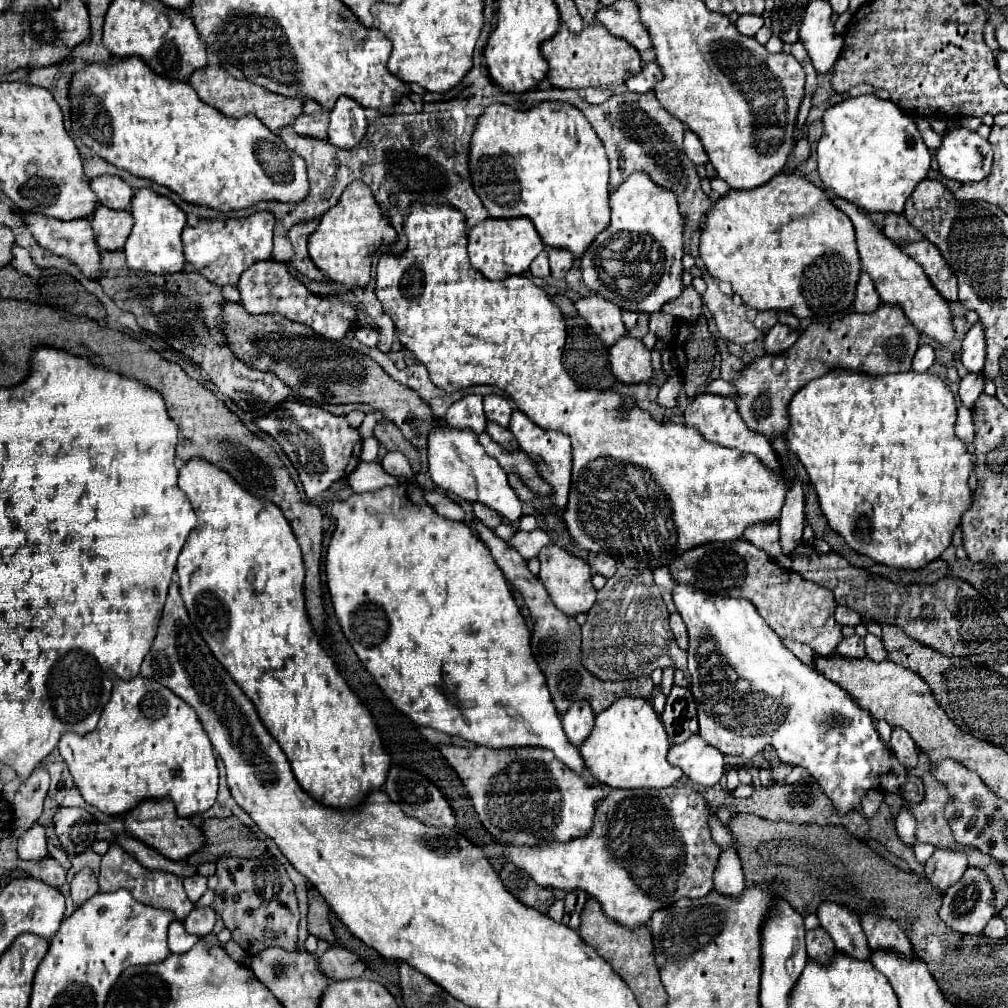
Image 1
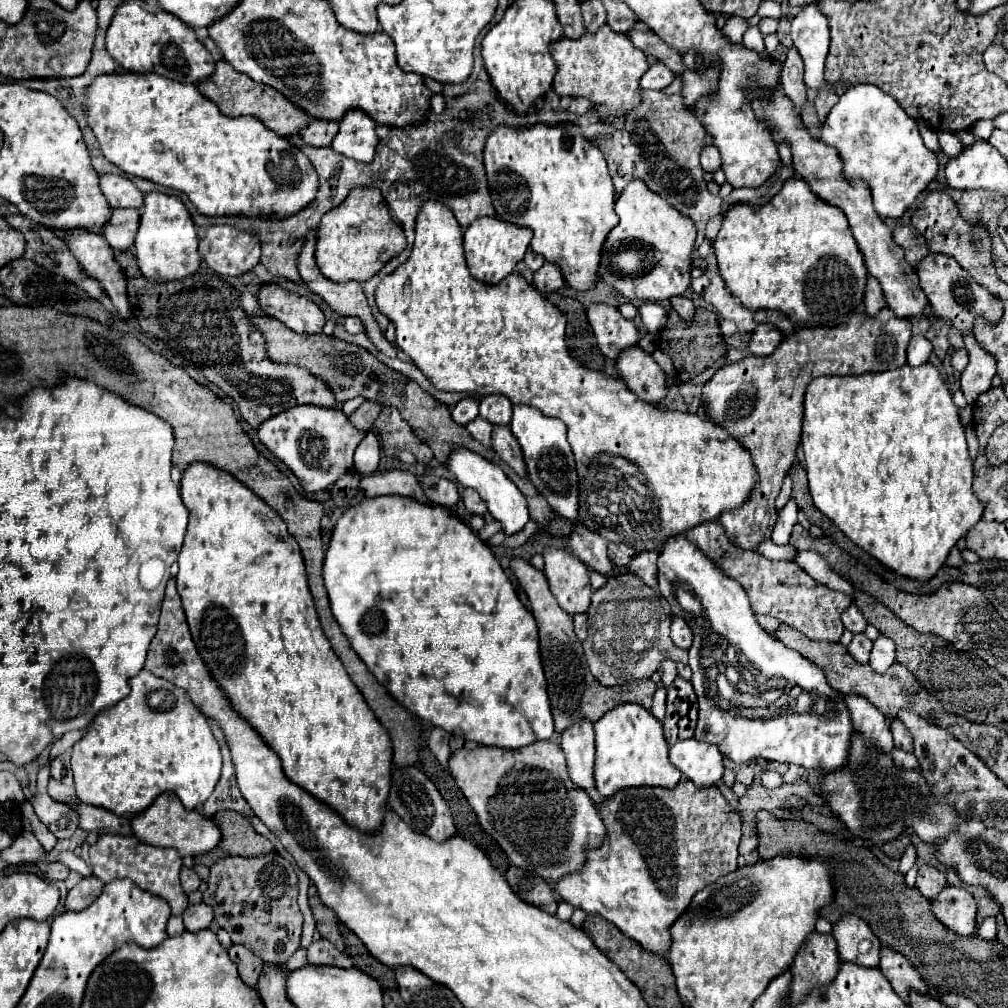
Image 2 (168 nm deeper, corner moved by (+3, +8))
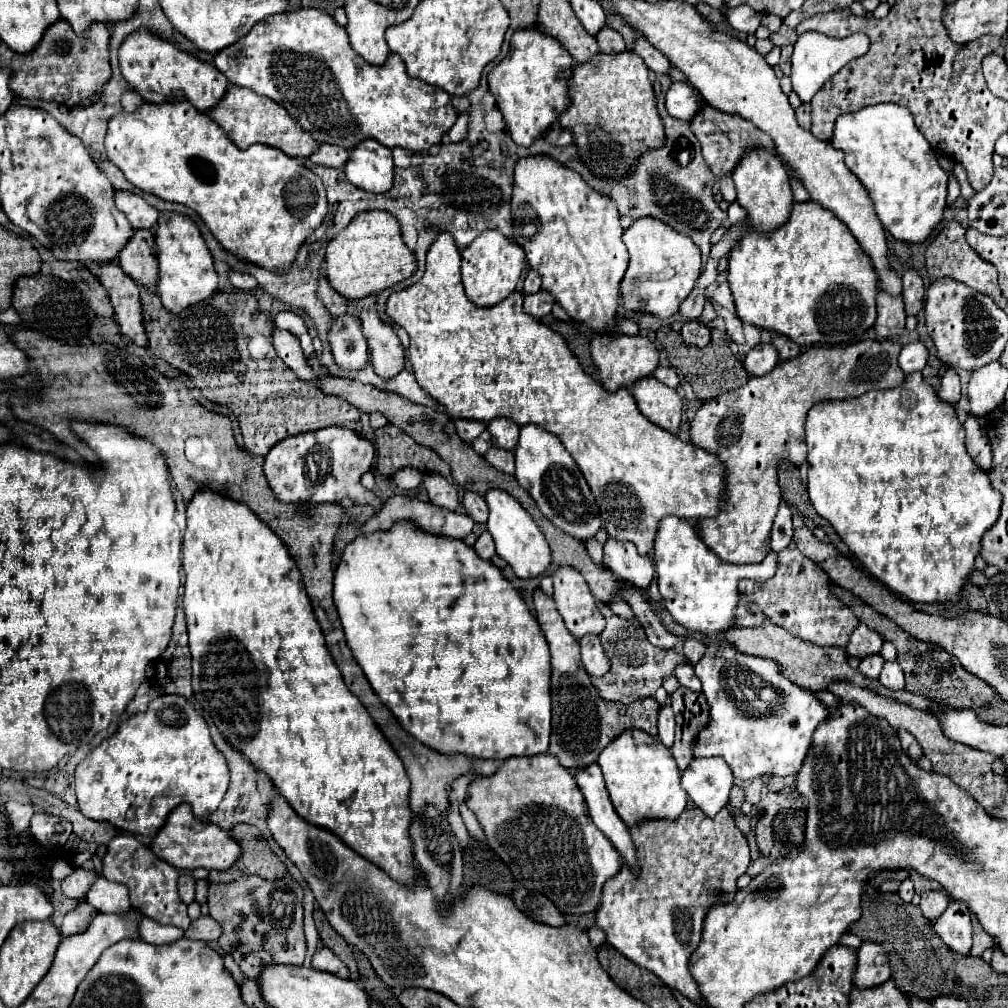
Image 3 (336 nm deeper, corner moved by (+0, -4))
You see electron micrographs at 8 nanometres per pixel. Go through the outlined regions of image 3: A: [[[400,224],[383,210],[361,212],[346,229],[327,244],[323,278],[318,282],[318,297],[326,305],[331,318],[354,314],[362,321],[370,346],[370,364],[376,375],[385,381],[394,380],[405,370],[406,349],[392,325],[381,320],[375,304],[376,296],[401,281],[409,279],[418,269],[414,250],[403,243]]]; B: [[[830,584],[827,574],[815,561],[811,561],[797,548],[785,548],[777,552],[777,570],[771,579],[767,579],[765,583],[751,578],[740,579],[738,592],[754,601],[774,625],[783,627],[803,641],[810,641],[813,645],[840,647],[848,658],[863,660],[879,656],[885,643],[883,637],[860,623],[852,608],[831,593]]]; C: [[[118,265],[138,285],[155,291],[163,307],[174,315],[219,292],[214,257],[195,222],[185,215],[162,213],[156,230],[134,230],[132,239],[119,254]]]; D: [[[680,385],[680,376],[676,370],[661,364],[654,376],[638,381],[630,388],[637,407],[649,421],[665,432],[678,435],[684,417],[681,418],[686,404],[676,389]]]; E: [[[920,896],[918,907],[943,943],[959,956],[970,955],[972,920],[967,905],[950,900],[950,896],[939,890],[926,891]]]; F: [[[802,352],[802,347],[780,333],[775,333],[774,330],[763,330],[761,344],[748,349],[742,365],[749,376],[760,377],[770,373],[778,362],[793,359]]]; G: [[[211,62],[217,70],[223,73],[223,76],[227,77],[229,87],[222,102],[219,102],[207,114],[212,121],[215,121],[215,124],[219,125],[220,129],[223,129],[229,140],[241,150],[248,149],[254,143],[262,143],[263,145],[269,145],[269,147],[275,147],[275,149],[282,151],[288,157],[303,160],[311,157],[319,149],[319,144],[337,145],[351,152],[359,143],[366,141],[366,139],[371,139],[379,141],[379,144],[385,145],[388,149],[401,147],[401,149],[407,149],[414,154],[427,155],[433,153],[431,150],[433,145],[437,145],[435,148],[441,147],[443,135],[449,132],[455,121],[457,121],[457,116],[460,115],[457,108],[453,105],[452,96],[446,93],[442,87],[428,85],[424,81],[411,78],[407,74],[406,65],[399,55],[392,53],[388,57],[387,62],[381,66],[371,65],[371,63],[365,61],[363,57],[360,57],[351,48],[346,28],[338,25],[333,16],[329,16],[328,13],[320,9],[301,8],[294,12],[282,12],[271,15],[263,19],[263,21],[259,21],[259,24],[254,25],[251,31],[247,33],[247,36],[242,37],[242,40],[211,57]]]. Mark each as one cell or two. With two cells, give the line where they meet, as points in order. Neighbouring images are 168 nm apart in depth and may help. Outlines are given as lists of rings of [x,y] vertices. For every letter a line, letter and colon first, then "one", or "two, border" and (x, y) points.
A: two, border (323, 277), (332, 288), (347, 298), (362, 298), (373, 293), (376, 295)
B: two, border (860, 624), (850, 633), (844, 648)
C: two, border (153, 231), (155, 256), (158, 263), (158, 279), (155, 290)
D: two, border (653, 376), (664, 384), (675, 389)
E: two, border (950, 900), (942, 912), (932, 924)
F: two, border (761, 342), (769, 343), (773, 347), (779, 361)
G: two, border (229, 86), (237, 85), (250, 88), (258, 94), (275, 100), (318, 144)

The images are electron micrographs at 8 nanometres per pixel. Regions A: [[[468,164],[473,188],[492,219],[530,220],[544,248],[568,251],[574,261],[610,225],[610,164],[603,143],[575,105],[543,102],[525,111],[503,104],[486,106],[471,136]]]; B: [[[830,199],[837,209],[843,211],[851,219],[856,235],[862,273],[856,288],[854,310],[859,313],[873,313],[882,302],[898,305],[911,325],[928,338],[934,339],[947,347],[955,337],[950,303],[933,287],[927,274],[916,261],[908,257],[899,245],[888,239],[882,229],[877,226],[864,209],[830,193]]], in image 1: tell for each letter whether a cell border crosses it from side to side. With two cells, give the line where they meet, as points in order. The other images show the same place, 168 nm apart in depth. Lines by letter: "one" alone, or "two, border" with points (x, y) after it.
A: one
B: two, border (862, 270), (869, 275), (874, 289), (882, 301)

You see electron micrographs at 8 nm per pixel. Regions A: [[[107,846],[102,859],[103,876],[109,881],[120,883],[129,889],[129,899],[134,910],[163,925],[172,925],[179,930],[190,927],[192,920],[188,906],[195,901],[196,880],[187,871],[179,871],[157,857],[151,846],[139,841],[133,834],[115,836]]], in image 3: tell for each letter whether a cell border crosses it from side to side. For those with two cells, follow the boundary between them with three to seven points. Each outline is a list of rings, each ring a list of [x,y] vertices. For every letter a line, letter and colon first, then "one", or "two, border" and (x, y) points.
A: two, border (179, 871), (176, 881), (177, 891), (180, 899), (187, 906)

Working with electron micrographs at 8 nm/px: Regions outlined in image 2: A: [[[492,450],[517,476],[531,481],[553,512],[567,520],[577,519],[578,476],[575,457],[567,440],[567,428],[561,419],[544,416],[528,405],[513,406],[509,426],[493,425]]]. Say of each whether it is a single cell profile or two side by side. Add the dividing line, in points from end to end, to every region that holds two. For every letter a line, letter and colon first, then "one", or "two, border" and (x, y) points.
A: two, border (509, 426), (523, 454), (529, 479)

